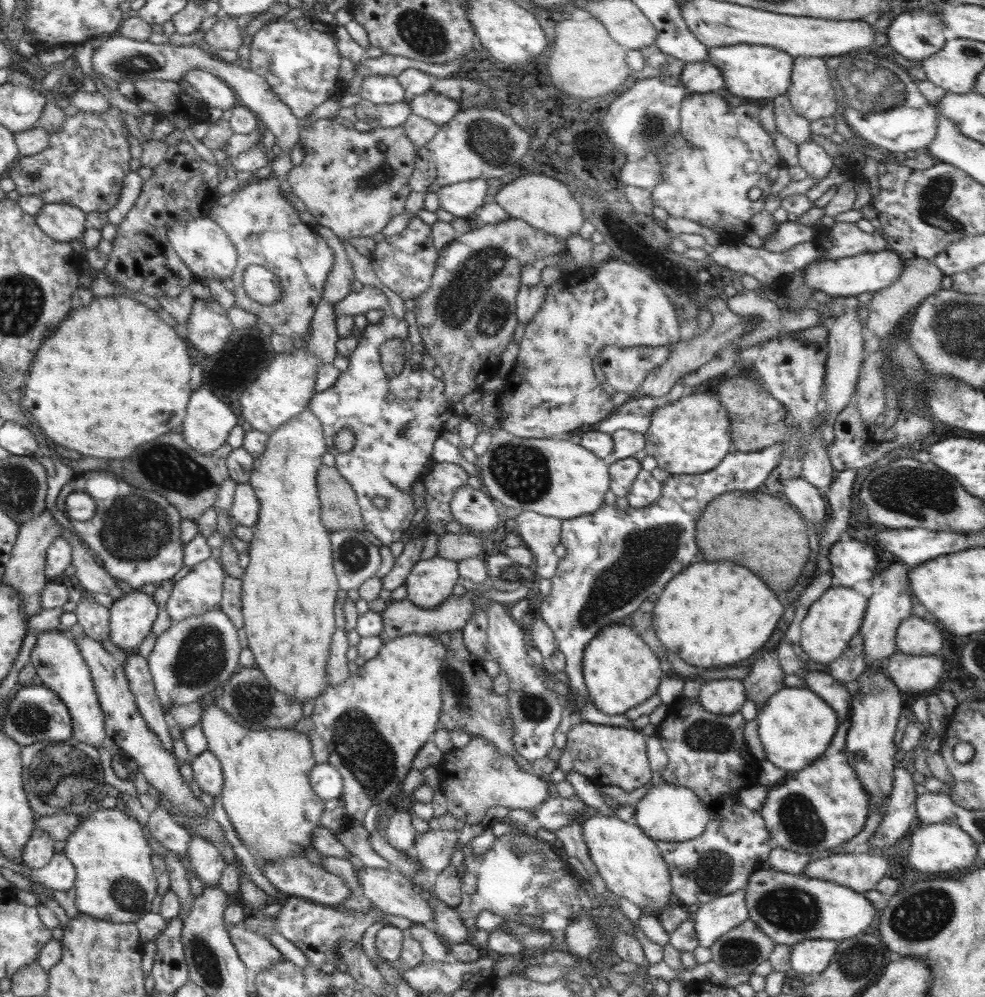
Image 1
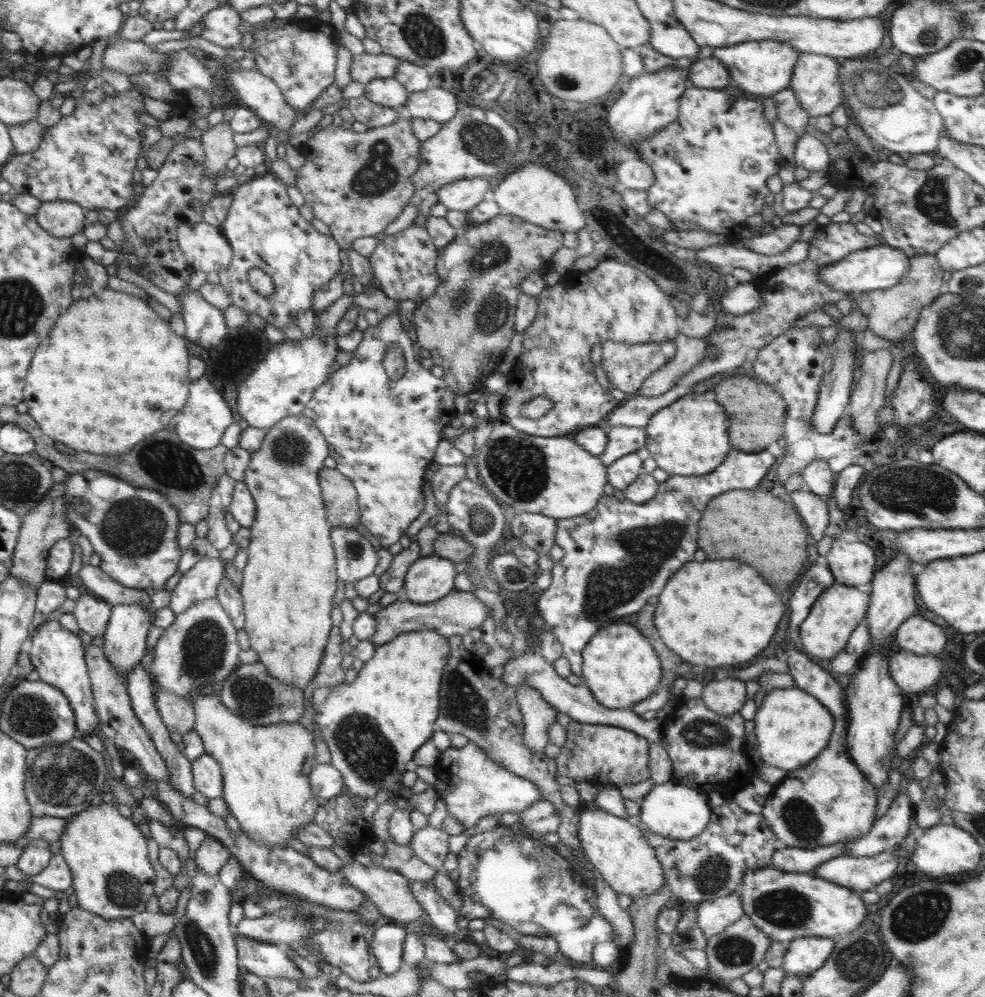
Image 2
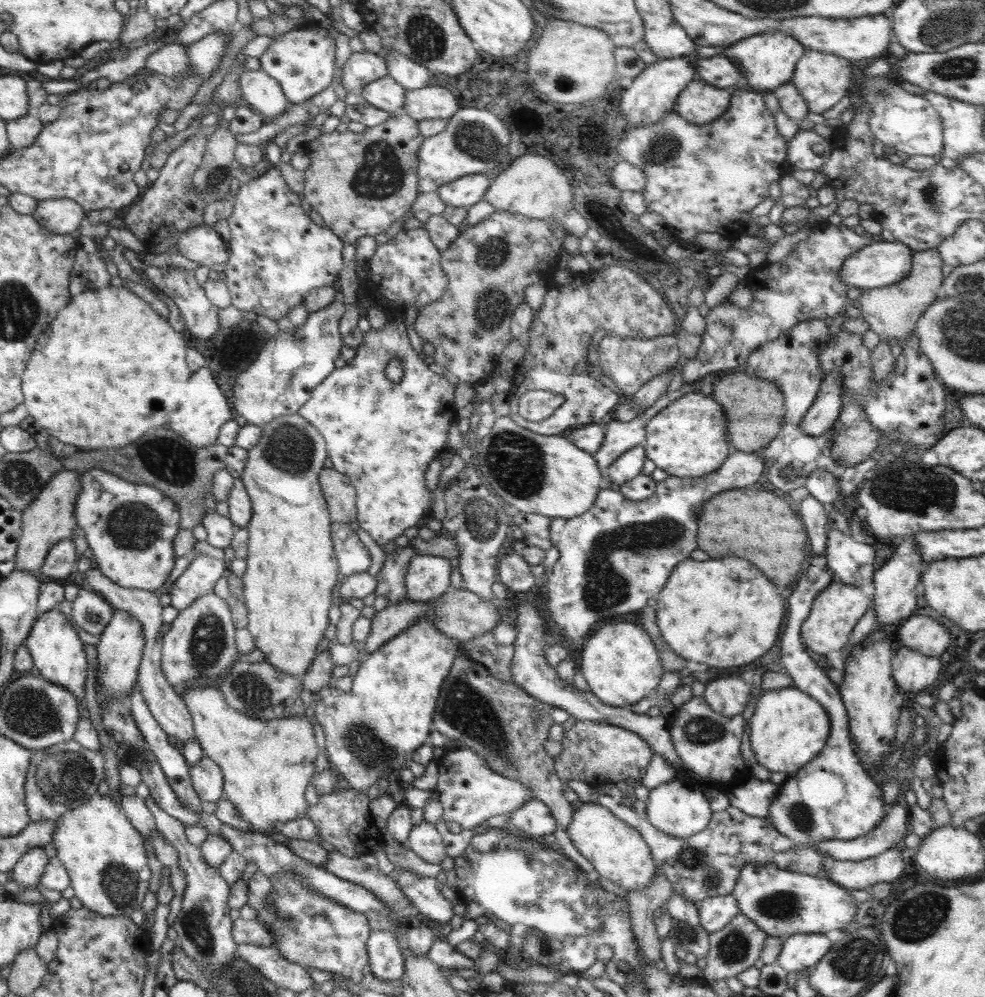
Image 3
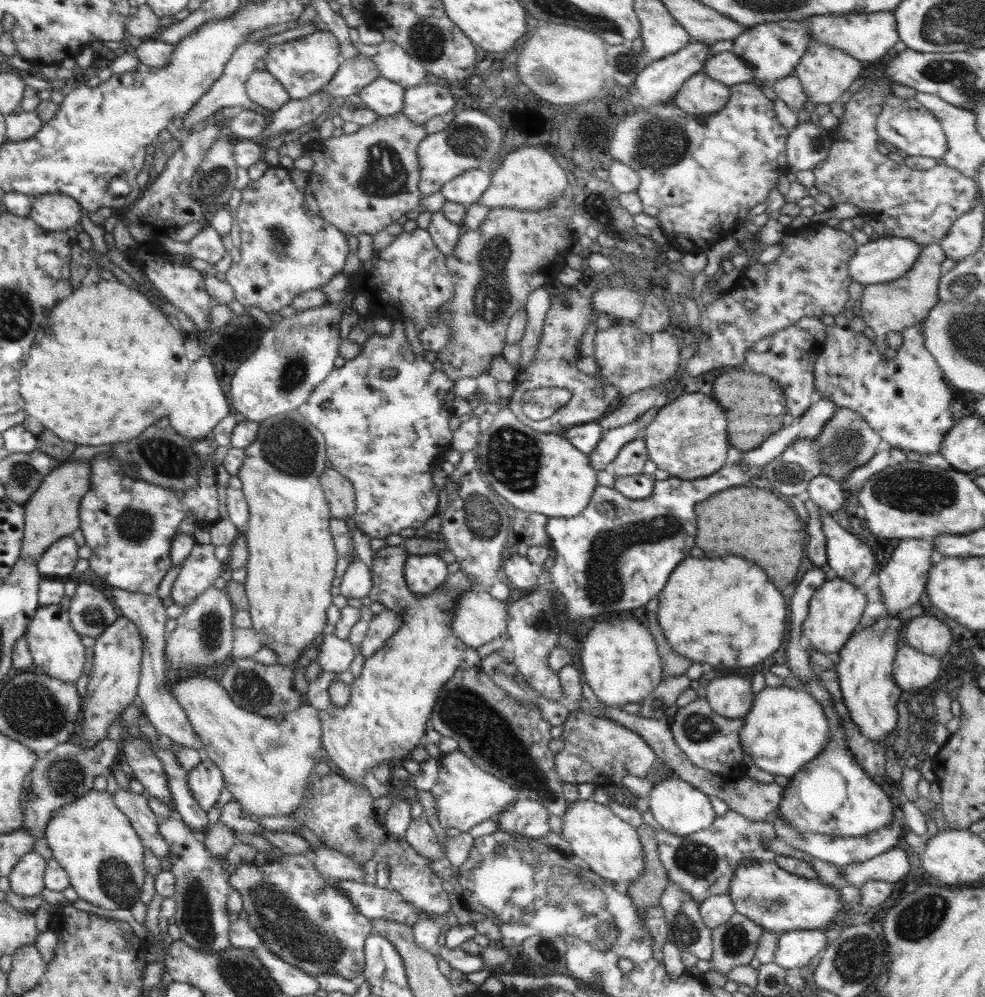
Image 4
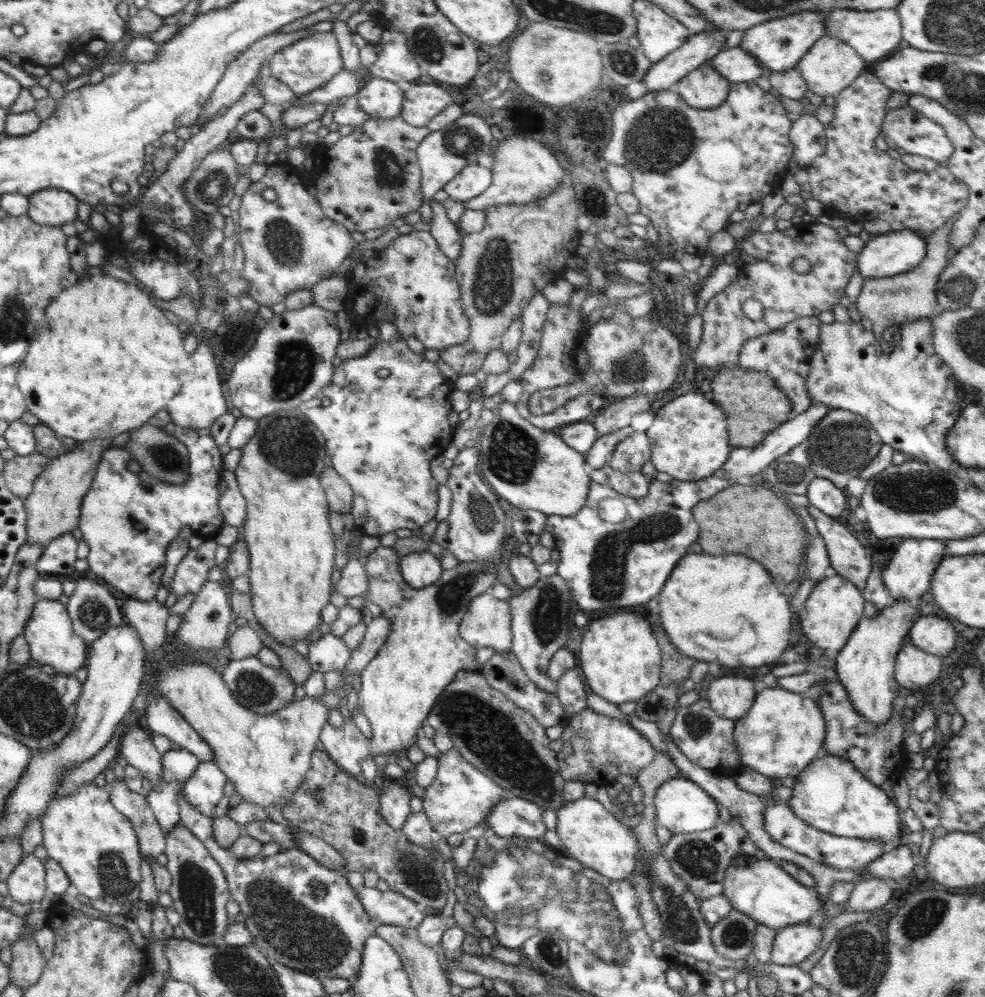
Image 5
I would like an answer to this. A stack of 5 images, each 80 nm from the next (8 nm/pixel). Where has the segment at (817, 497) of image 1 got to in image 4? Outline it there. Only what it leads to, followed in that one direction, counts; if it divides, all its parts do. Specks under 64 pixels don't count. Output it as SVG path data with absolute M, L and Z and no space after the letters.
M805 497L804 504L806 510L810 516L810 522L808 522L808 534L810 534L810 540L808 546L806 546L806 556L810 558L810 566L825 566L827 563L826 556L826 539L822 525L820 522L820 506L815 502L812 502L808 497Z

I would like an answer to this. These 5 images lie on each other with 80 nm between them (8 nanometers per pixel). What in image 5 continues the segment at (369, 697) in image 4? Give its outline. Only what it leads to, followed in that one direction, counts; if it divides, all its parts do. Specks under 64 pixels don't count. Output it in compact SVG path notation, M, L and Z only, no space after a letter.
M382 545L375 548L365 562L368 588L364 598L378 604L382 615L390 621L390 634L386 637L384 646L378 654L366 665L360 673L361 691L358 694L359 711L370 722L372 737L366 739L356 727L353 720L344 721L340 729L333 727L328 722L323 726L319 736L320 747L326 751L336 764L354 778L361 778L360 760L372 757L374 754L385 754L404 750L416 743L416 736L421 734L422 725L425 724L428 713L438 700L442 691L454 680L460 670L480 670L479 662L475 659L476 651L466 640L462 640L460 623L466 614L470 602L477 596L488 592L498 581L497 564L474 562L459 562L450 570L443 570L441 577L433 585L424 589L412 588L400 574L398 556L393 552L393 547Z

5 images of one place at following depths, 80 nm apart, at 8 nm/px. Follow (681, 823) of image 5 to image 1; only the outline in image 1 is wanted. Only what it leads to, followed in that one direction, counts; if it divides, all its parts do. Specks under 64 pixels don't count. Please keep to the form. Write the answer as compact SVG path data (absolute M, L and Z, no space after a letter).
M664 782L648 789L637 804L632 821L655 842L685 842L700 837L705 831L710 822L709 805L690 789Z

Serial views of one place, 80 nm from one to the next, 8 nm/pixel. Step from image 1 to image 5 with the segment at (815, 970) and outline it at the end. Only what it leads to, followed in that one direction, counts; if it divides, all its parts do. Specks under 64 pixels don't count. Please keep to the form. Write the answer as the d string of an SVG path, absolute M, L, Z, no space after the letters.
M812 923L781 928L773 940L771 961L782 966L799 965L818 948L821 940L821 929Z

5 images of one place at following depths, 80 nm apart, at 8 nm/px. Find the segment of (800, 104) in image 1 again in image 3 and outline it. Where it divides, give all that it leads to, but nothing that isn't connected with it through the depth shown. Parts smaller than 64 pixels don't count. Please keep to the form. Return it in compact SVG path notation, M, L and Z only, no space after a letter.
M805 49L805 53L796 63L791 81L796 85L802 98L806 99L809 110L824 114L849 92L855 78L855 69L857 65L848 59L819 50Z

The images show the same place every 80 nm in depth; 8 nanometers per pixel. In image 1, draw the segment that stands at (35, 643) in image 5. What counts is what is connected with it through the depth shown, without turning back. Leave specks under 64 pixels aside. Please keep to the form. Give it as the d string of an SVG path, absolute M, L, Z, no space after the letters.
M58 629L42 631L38 634L36 644L32 648L29 664L36 669L36 674L40 676L43 685L53 690L68 707L72 737L96 748L102 746L107 736L104 728L104 713L93 685L90 669L74 639L70 640Z

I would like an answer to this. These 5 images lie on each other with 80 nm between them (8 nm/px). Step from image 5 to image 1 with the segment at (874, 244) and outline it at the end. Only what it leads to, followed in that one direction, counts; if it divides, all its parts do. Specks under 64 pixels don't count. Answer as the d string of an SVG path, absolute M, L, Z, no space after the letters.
M886 248L876 252L856 254L856 256L836 260L818 259L812 262L803 275L807 287L832 297L858 296L862 292L876 292L898 280L903 271L904 258Z

